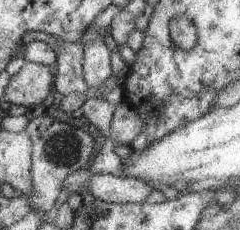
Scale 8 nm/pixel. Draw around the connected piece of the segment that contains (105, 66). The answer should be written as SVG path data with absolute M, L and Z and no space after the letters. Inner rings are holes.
M103 38L84 46L82 72L85 82L91 88L102 89L105 80L111 76L111 52Z

